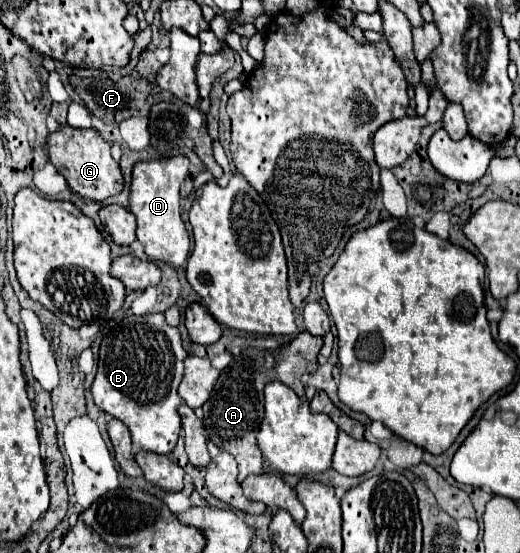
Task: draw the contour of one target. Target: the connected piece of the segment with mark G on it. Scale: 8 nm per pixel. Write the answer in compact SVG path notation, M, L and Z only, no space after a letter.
M63 126L59 132L51 134L47 140L49 160L57 168L57 172L67 180L69 188L83 198L91 198L95 202L103 202L109 196L115 196L123 190L123 172L119 162L111 156L111 146L99 136L95 130L79 130L71 126Z

